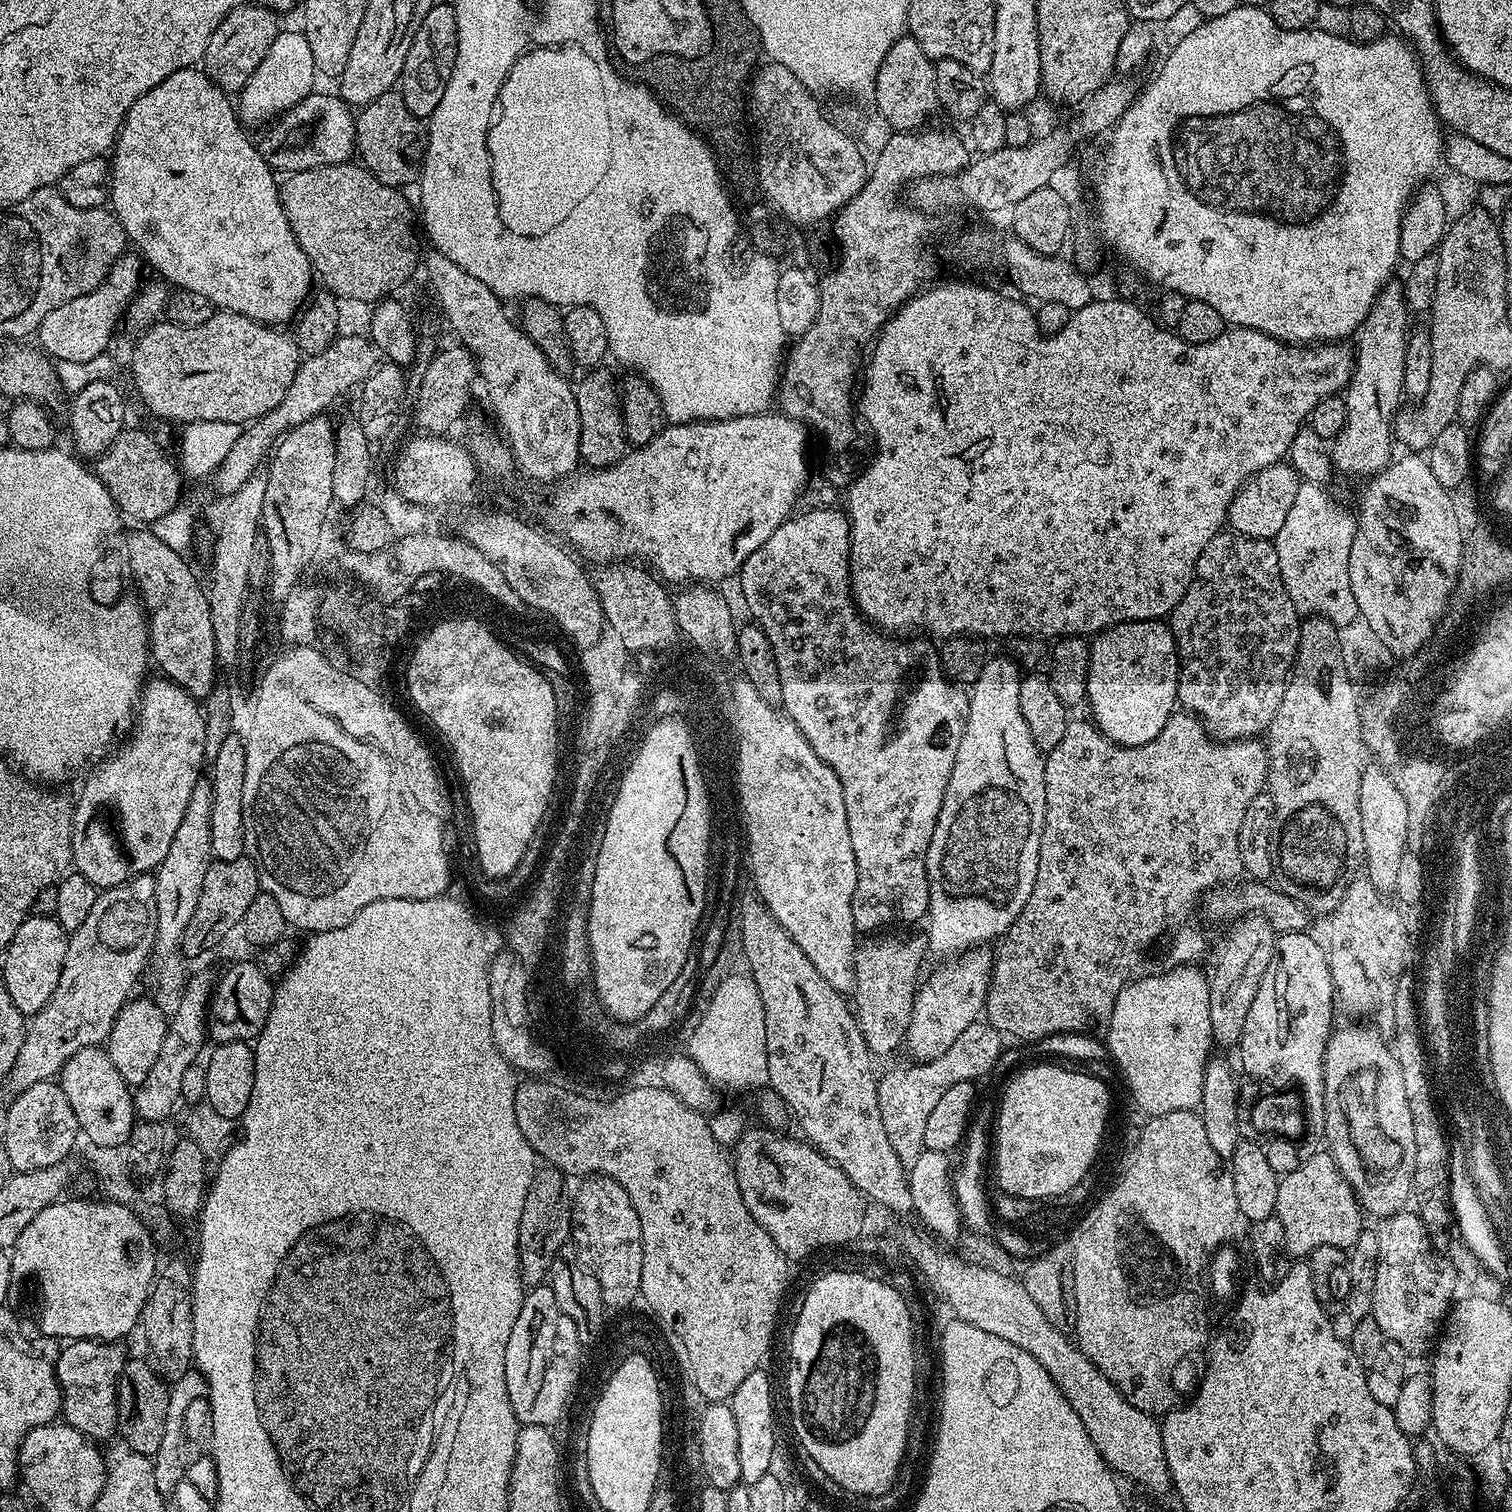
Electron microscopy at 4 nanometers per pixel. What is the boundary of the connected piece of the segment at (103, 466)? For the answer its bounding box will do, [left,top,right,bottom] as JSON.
[94,427,182,526]

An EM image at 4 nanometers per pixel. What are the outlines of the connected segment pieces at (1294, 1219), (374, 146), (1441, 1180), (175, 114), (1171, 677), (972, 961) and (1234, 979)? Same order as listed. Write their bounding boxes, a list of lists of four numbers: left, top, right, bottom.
[[1274,1150,1366,1258],[356,91,425,189],[1394,1009,1454,1253],[110,67,314,326],[1086,619,1180,746],[903,947,994,1061],[1208,914,1277,1048]]

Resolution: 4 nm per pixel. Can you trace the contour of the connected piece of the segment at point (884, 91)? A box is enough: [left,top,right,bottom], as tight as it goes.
[874,35,938,132]

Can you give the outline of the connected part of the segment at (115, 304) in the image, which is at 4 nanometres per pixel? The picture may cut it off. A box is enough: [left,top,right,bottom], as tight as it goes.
[38,255,142,366]

